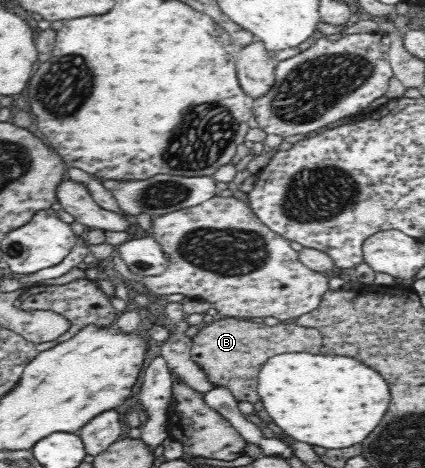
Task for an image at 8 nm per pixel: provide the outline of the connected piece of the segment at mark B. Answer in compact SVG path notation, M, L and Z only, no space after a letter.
M225 317L207 323L192 337L190 356L215 387L231 390L237 402L246 400L253 404L260 399L257 384L263 363L272 356L289 352L319 354L322 344L322 336L316 328L284 322L268 326L250 319Z

